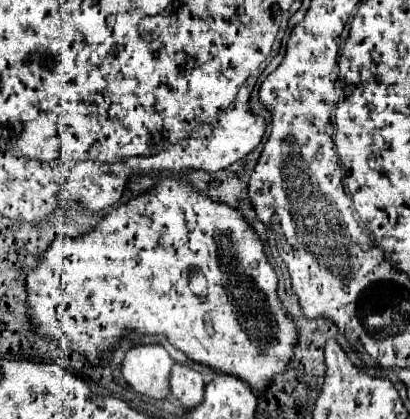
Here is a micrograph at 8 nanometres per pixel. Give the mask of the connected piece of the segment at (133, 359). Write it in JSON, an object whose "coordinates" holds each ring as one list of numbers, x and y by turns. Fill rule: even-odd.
{"coordinates":[[144,345,130,349,122,367,122,377,140,395,166,399,170,395,172,357,160,345]]}

